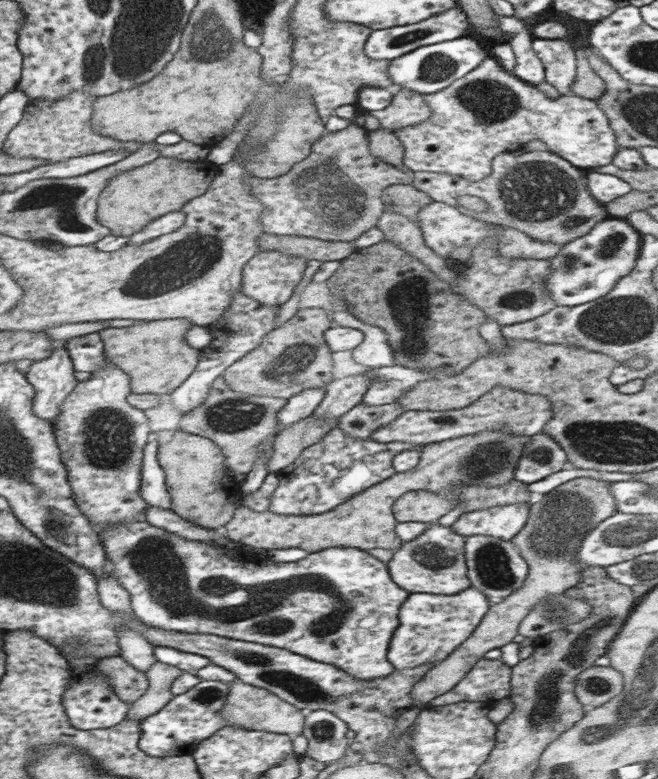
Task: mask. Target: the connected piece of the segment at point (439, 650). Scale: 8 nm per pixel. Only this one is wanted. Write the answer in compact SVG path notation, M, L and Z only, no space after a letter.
M474 587L456 595L409 593L400 605L400 626L392 634L387 659L398 670L408 670L426 663L432 663L432 667L438 665L476 631L488 614L489 607L490 602L483 597L481 589Z

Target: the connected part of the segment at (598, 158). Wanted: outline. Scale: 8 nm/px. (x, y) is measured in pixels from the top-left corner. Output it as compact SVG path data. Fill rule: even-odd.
M486 58L476 70L468 72L450 86L425 95L424 101L430 107L428 120L395 131L405 147L404 165L412 173L418 171L446 173L480 181L490 175L493 158L496 155L513 152L531 140L542 140L550 152L565 157L570 164L583 171L612 163L620 150L617 135L609 123L609 118L596 100L574 94L548 98L536 86L530 86L529 82L522 82L521 77L506 72L493 58Z

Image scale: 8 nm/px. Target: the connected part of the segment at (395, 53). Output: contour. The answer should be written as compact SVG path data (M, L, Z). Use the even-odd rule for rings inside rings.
M458 4L458 8L456 6L448 8L446 12L430 16L430 19L422 20L422 22L416 24L373 31L365 44L365 54L366 57L373 60L392 61L408 54L408 52L412 52L412 50L416 50L416 48L420 48L420 46L438 44L439 42L463 37L471 25L468 16L464 14L464 8Z

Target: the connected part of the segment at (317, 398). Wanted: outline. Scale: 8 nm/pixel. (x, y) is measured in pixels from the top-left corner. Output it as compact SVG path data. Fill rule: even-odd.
M312 388L312 390L304 392L302 395L290 399L289 404L279 413L279 433L277 438L285 429L291 428L295 423L311 417L324 402L327 396L326 390L326 388Z

